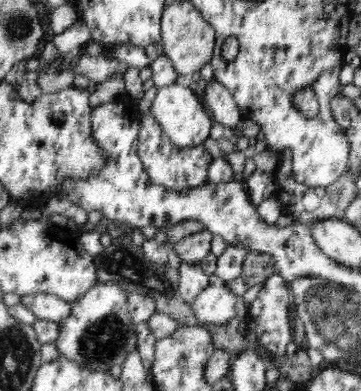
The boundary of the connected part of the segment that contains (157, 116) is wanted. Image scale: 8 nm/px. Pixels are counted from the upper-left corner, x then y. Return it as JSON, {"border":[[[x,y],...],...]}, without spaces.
{"border":[[[174,82],[170,86],[159,88],[154,100],[152,100],[151,116],[158,122],[162,131],[177,149],[201,146],[210,138],[213,120],[204,111],[198,101],[197,93],[192,90],[192,86],[186,87]]]}

